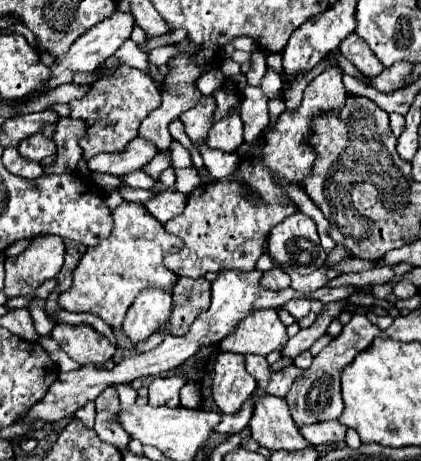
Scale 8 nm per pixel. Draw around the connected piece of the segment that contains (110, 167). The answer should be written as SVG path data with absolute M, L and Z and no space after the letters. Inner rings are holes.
M136 137L120 153L114 153L112 157L106 157L106 153L94 155L88 161L88 169L94 173L98 171L98 173L110 173L110 175L124 177L126 173L142 169L154 155L156 155L154 147L150 147L146 139Z

